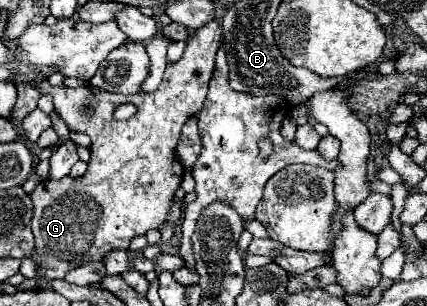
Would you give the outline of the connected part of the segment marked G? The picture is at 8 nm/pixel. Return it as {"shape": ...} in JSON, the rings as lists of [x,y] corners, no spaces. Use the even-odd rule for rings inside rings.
{"shape":[[[209,23],[201,29],[197,29],[189,41],[187,41],[187,49],[183,53],[183,57],[175,63],[167,63],[167,69],[163,73],[163,81],[159,85],[157,91],[153,93],[141,93],[141,95],[131,95],[131,97],[125,97],[125,95],[119,95],[119,93],[107,93],[107,91],[99,91],[95,93],[95,89],[91,87],[79,87],[79,89],[71,89],[71,87],[53,87],[47,79],[39,77],[37,79],[37,85],[41,87],[41,93],[49,93],[53,95],[53,103],[55,103],[55,111],[61,115],[61,119],[69,125],[71,131],[77,131],[77,133],[85,133],[91,137],[91,159],[89,159],[89,171],[79,177],[79,179],[73,179],[73,177],[63,177],[59,181],[41,181],[35,191],[31,193],[31,199],[33,199],[33,217],[31,217],[31,229],[33,229],[33,235],[35,235],[35,249],[33,249],[33,255],[31,259],[35,261],[35,265],[39,265],[39,271],[47,277],[47,279],[63,279],[73,267],[81,267],[81,263],[91,263],[91,261],[101,261],[111,249],[129,249],[129,243],[133,237],[137,235],[145,235],[149,229],[161,229],[161,225],[167,221],[167,215],[169,215],[169,207],[171,207],[171,201],[175,197],[175,191],[177,187],[181,185],[181,179],[183,179],[183,165],[179,161],[179,157],[175,155],[175,147],[177,147],[177,141],[179,141],[179,135],[181,135],[181,127],[185,125],[185,121],[189,117],[193,117],[195,113],[201,111],[203,107],[203,101],[207,97],[207,89],[209,89],[209,79],[213,75],[213,69],[215,69],[215,55],[217,55],[217,49],[221,45],[221,37],[223,37],[223,31],[217,23]],[[113,97],[115,97],[115,103],[133,103],[137,107],[137,113],[127,119],[127,121],[117,121],[113,117]],[[85,107],[91,107],[91,113],[81,113]]]}

